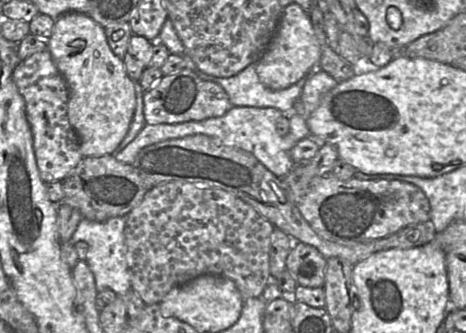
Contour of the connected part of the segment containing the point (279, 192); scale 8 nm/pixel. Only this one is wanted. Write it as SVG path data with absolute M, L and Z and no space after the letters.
M195 134L170 139L143 148L132 164L148 189L165 182L185 182L225 190L251 205L262 217L291 236L295 241L309 244L327 259L344 258L353 266L369 255L389 249L408 249L422 246L435 239L437 231L431 221L408 225L384 238L367 242L342 244L322 237L303 217L295 204L289 186L283 178L267 169L253 154L221 143L217 138Z

